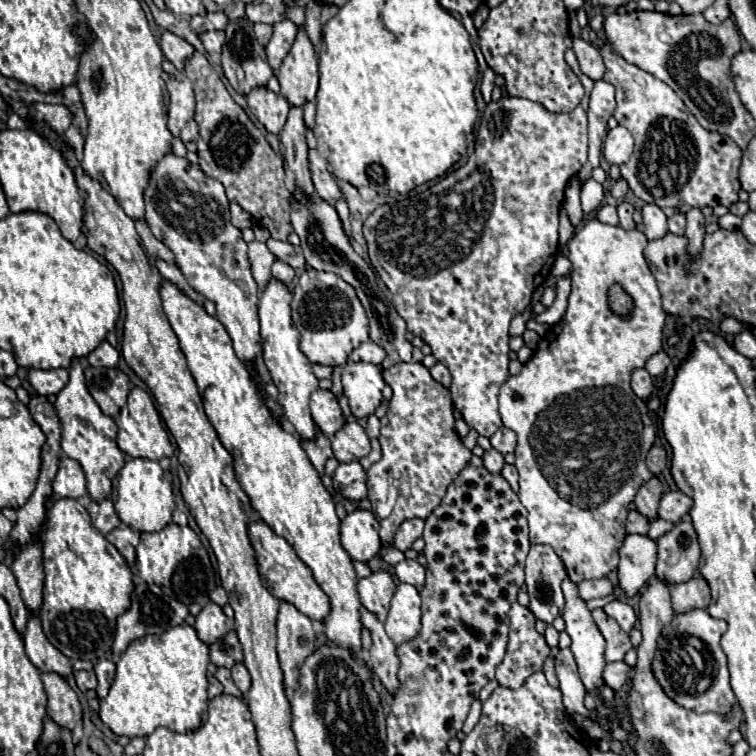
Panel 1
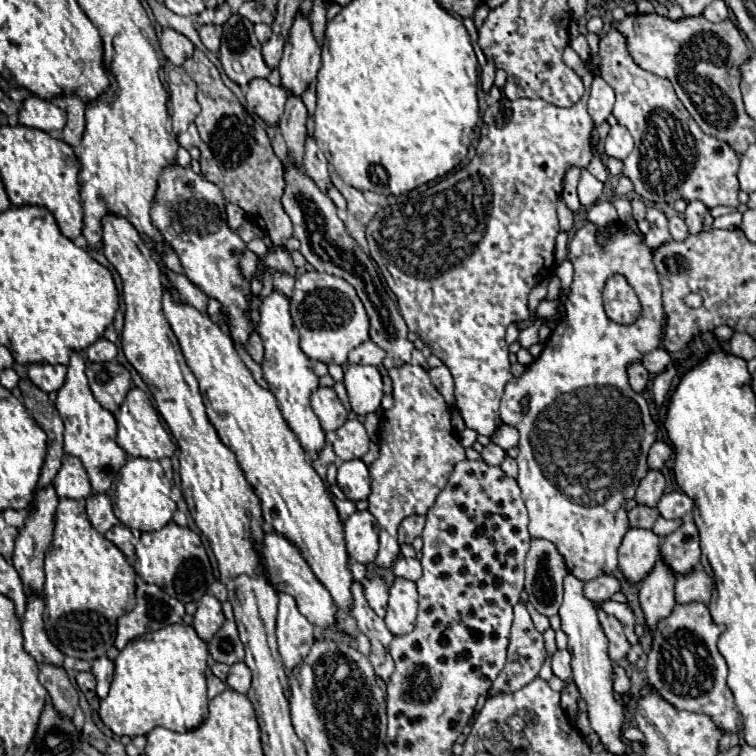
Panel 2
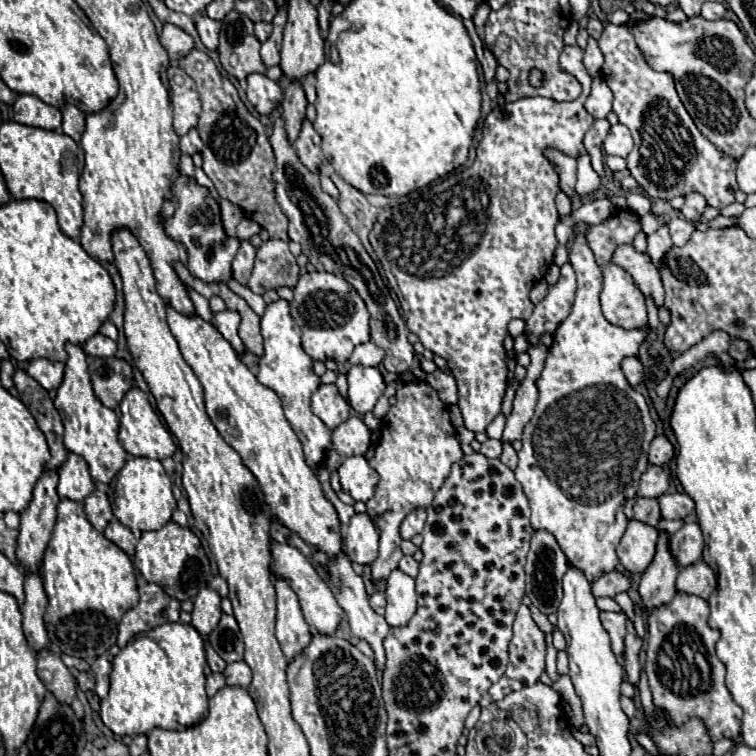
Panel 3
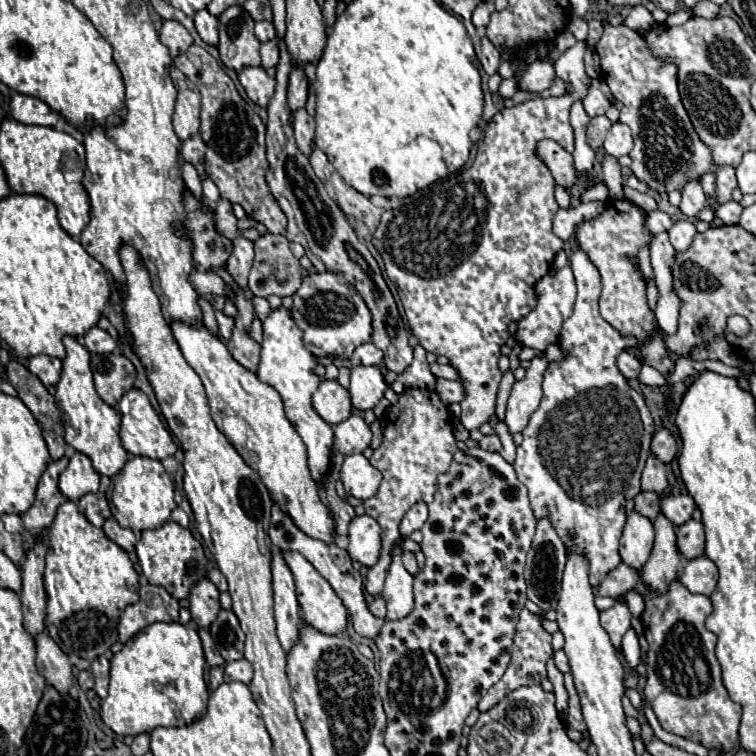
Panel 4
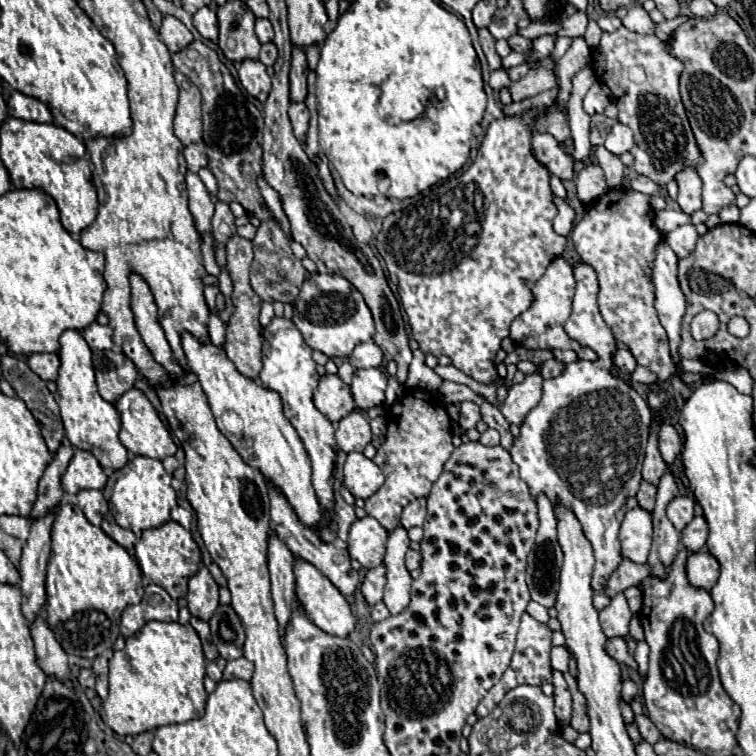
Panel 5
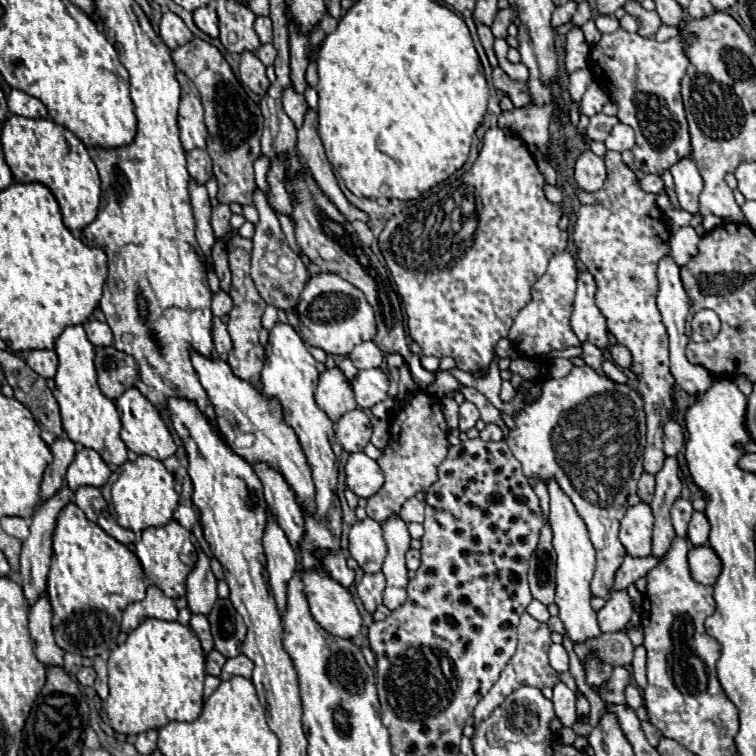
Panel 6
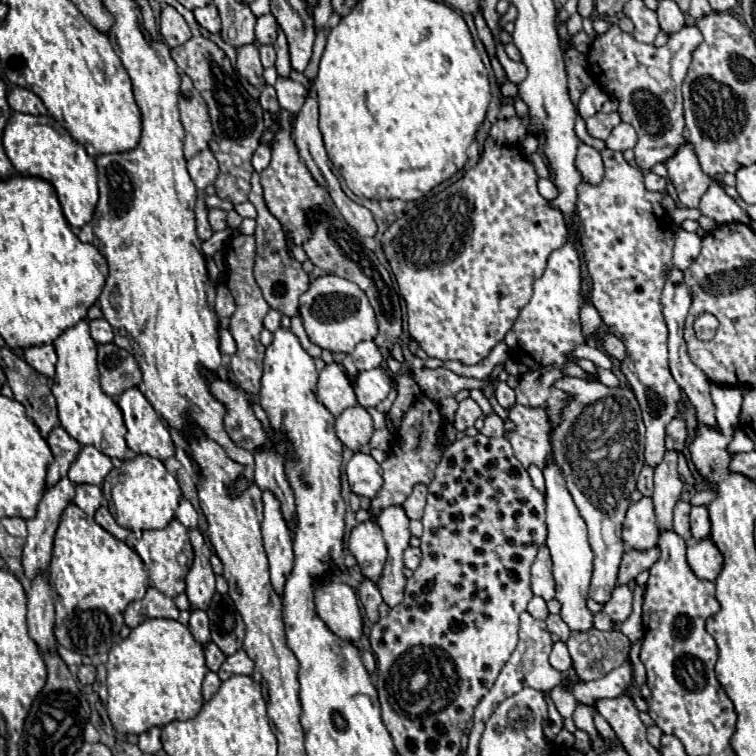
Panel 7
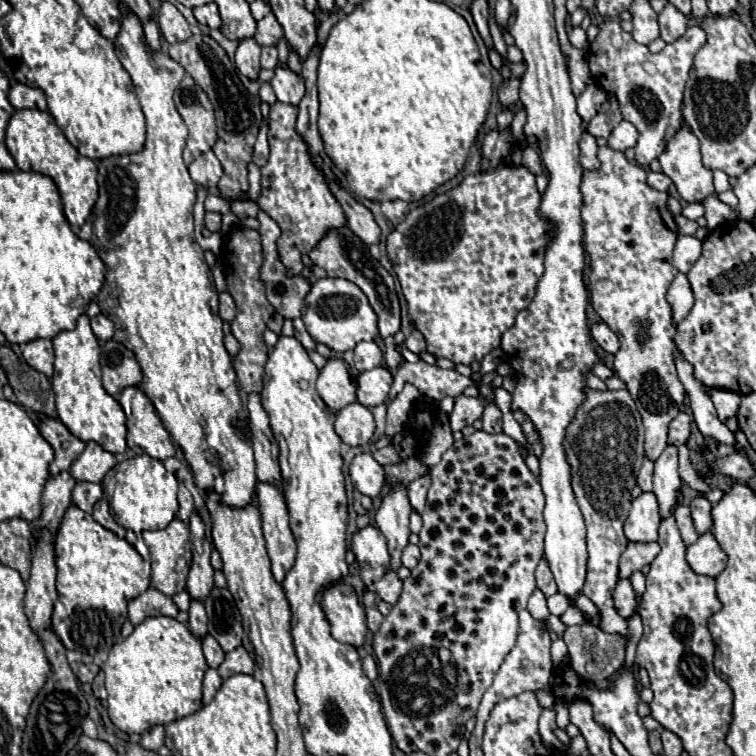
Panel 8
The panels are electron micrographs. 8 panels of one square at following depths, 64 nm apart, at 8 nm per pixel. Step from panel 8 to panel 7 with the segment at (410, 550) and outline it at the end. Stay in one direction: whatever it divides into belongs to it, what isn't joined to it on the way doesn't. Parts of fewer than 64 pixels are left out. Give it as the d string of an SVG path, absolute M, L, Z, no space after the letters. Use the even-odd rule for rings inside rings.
M408 546L406 552L404 552L404 566L410 568L410 570L416 570L418 564L420 564L420 558L422 558L420 548L412 548L412 546Z

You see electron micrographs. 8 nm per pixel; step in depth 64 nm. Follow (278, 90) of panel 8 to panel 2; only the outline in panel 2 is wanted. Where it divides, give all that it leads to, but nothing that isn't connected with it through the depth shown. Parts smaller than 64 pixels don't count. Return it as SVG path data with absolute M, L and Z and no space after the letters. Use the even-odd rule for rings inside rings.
M306 134L306 142L304 142L302 166L308 172L308 176L312 176L312 180L316 180L320 190L326 192L328 182L330 182L330 176L328 176L328 170L326 170L328 162L326 162L326 156L322 154L322 150L316 146L316 140L308 134Z

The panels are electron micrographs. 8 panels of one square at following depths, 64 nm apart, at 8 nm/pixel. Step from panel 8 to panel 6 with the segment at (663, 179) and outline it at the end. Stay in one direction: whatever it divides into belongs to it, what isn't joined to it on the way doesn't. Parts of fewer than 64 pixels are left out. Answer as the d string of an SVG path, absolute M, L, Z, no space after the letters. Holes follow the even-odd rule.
M646 174L646 176L642 176L640 186L642 186L646 192L652 192L652 194L658 194L658 192L664 190L664 182L662 182L662 178L656 176L656 174Z

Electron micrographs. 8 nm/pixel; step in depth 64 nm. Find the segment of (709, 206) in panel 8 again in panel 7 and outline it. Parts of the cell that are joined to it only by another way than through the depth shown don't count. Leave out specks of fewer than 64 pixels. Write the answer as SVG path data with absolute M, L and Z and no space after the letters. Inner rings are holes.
M712 180L708 192L700 200L700 212L708 218L712 218L718 224L728 224L728 222L742 222L750 224L748 214L722 190L722 186Z

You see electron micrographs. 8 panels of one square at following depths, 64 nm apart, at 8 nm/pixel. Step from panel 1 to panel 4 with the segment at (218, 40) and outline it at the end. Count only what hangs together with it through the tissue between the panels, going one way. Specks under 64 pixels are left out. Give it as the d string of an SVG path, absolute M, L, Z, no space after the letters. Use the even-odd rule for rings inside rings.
M206 8L200 10L196 16L194 16L194 24L196 24L196 30L200 34L200 38L206 42L206 44L212 44L216 46L218 44L218 18L212 16Z

